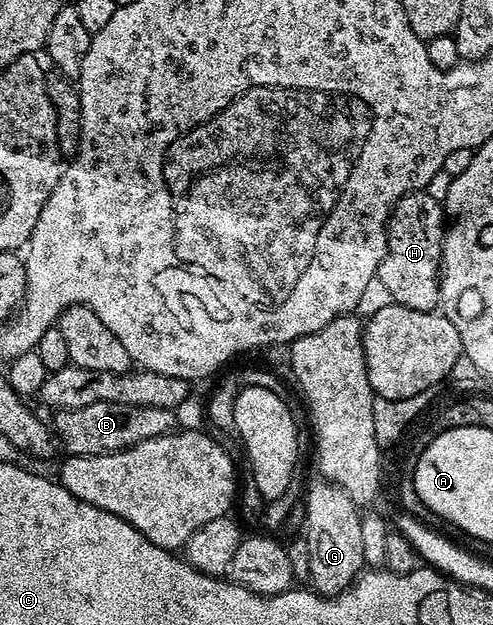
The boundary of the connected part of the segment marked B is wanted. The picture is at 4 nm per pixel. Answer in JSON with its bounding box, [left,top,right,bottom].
[55,403,178,457]

